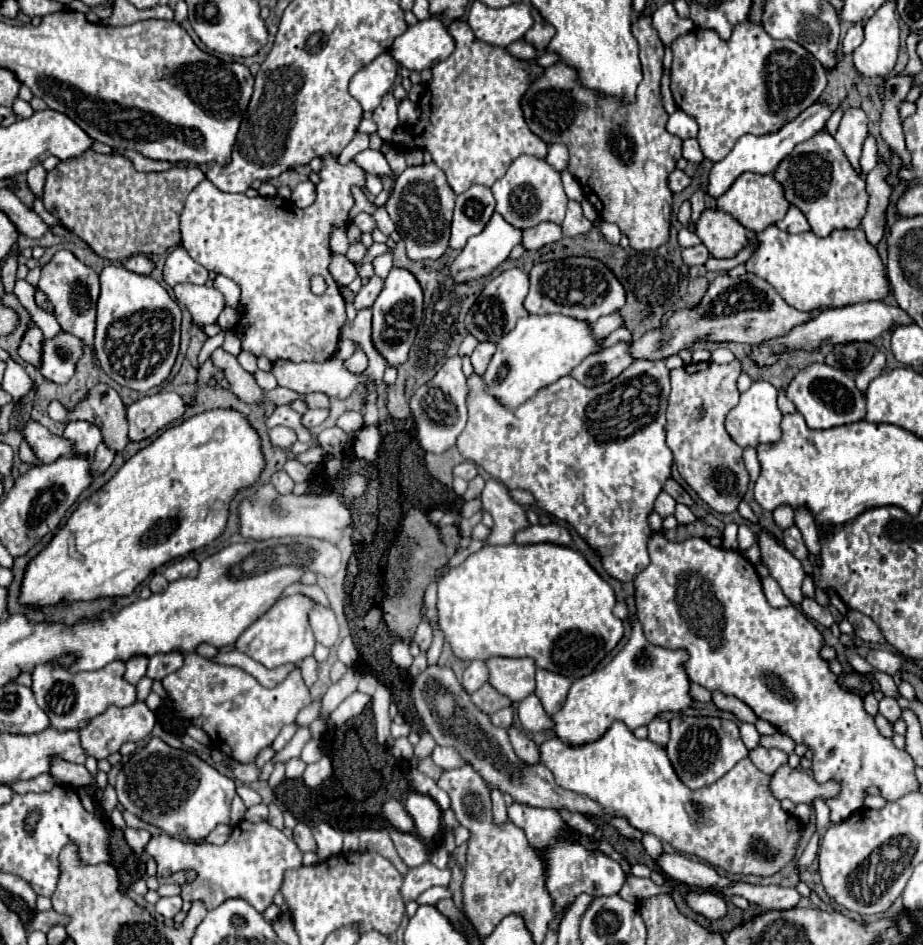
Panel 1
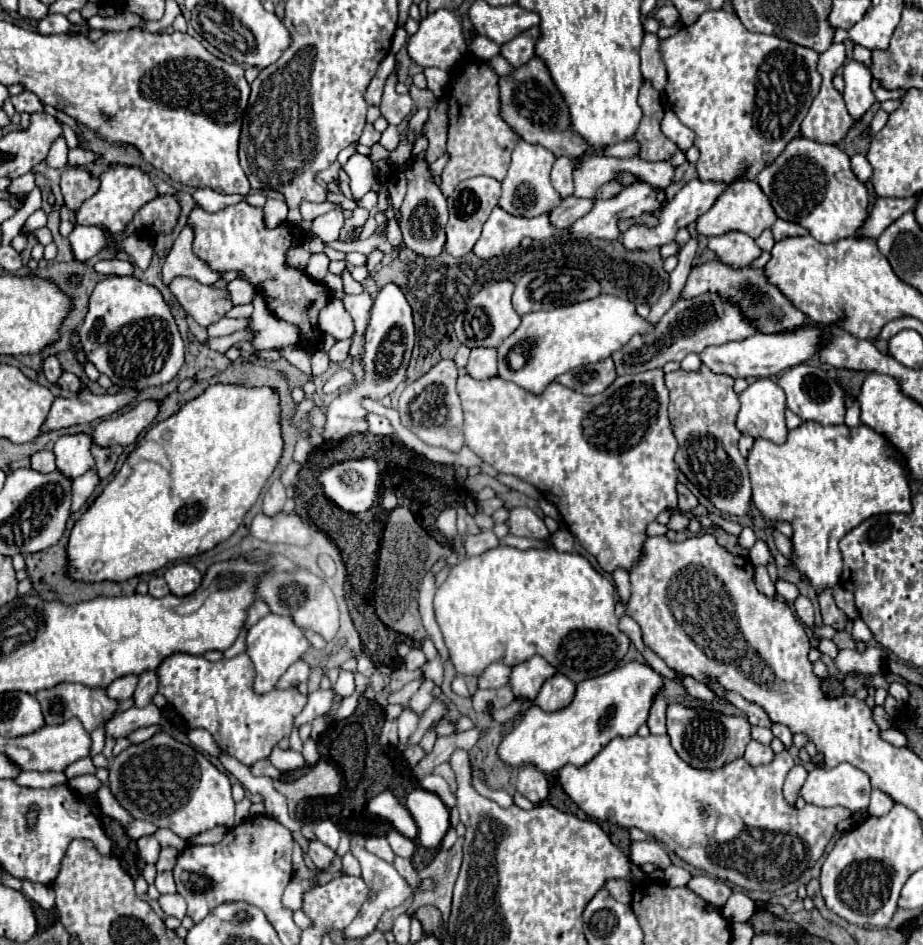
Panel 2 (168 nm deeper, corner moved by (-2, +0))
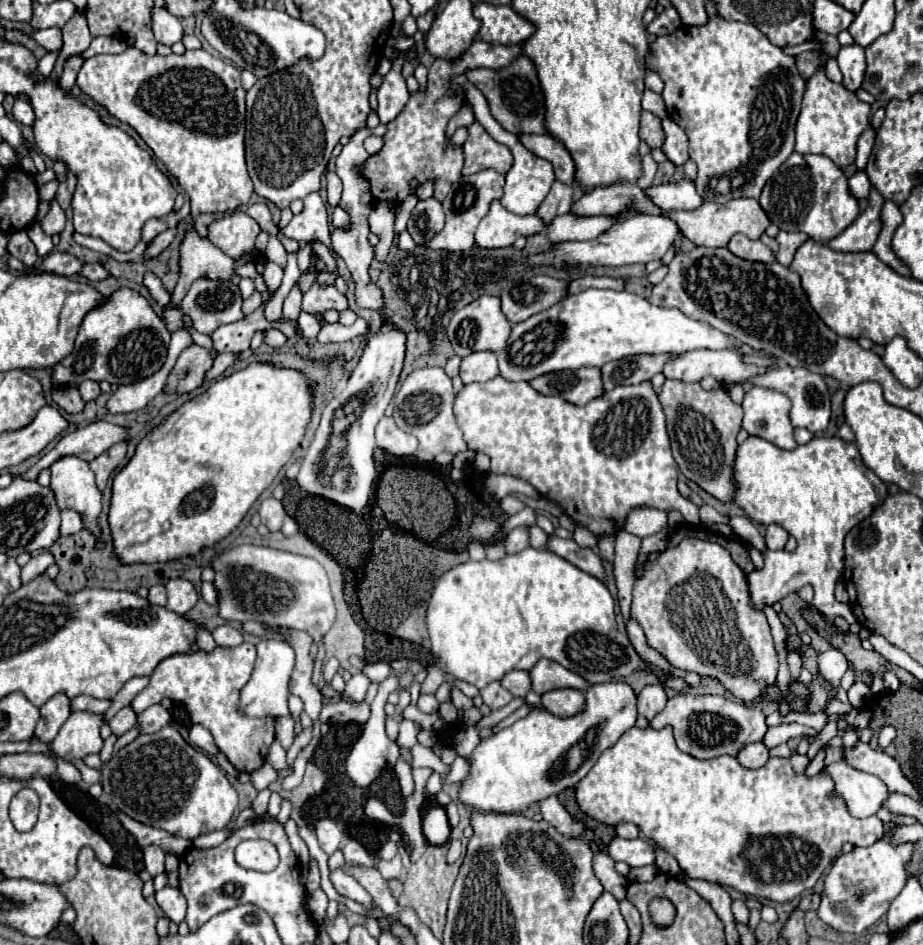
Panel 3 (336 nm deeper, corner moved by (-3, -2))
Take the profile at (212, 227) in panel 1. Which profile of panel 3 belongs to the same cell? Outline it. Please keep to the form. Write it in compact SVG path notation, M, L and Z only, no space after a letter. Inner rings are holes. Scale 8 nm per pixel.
M235 210L217 218L207 228L207 238L227 256L239 260L245 254L255 254L255 260L265 260L263 254L255 250L257 234L261 232L259 224L245 212Z

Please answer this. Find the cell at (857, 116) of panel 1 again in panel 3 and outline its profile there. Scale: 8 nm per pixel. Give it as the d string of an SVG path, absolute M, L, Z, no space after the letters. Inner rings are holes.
M843 46L837 56L841 74L843 74L843 86L849 92L857 92L861 88L863 76L865 76L865 54L861 46Z

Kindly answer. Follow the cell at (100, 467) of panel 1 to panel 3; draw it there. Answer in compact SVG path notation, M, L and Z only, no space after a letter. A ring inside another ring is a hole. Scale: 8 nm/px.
M63 510L61 512L61 534L63 536L69 536L69 534L75 534L83 528L83 522L81 522L81 514L77 514L75 510Z

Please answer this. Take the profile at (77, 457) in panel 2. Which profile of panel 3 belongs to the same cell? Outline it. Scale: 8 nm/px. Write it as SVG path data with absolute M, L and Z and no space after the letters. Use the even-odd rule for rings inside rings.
M65 456L51 466L51 490L59 508L71 508L83 514L87 528L97 536L97 516L101 512L101 492L89 464L77 456Z

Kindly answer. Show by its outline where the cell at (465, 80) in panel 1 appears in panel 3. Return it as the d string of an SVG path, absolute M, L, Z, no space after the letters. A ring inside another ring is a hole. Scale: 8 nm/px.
M477 120L471 126L467 126L467 132L469 136L463 144L463 154L465 154L463 174L469 176L485 168L493 168L499 174L507 174L507 170L513 164L509 148L495 142Z

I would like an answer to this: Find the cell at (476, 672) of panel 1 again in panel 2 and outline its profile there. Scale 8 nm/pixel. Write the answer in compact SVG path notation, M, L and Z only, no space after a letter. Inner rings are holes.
M490 664L484 674L478 678L478 686L480 688L502 688L508 684L510 680L510 672L512 668L510 666L504 666L504 664Z

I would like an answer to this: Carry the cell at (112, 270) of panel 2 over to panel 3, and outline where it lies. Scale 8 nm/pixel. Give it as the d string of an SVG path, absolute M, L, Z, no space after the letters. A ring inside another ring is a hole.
M85 264L81 274L91 282L99 282L99 280L109 278L109 272L103 268L103 264Z

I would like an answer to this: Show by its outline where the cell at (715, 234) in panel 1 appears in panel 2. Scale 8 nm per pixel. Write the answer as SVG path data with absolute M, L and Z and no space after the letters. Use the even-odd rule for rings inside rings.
M728 232L724 236L716 236L708 242L708 248L724 260L724 264L736 264L736 268L744 268L744 264L752 264L760 256L760 248L754 238L744 232Z

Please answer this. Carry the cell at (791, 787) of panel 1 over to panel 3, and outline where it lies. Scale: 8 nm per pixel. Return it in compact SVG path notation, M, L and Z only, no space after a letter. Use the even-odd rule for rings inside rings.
M845 762L825 766L825 774L829 774L835 782L833 796L845 798L845 806L849 806L849 814L853 814L855 818L877 814L881 802L889 794L887 786L877 776L859 772Z

